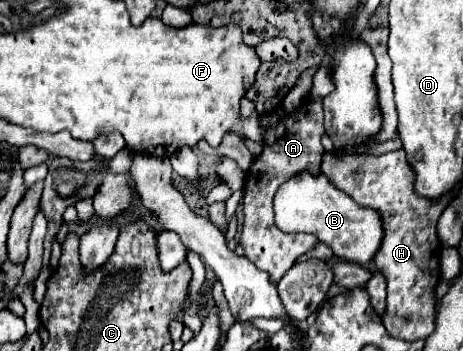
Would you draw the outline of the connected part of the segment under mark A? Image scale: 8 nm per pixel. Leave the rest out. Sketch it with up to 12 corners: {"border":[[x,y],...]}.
{"border":[[321,99],[267,129],[253,161],[239,245],[277,283],[315,247],[275,229],[291,175],[321,173]]}

